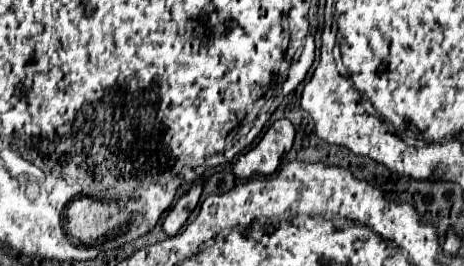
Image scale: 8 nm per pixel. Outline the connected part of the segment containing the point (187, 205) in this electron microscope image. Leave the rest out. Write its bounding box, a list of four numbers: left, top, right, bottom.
[163,183,201,235]

